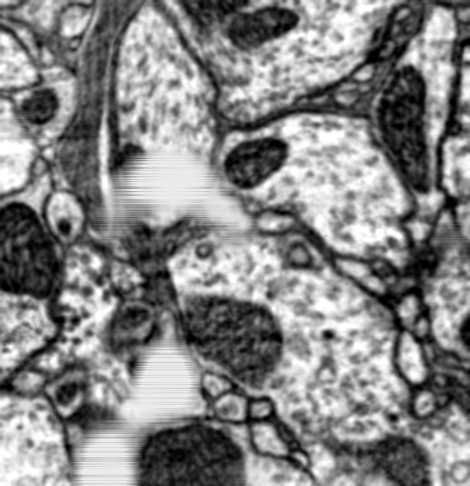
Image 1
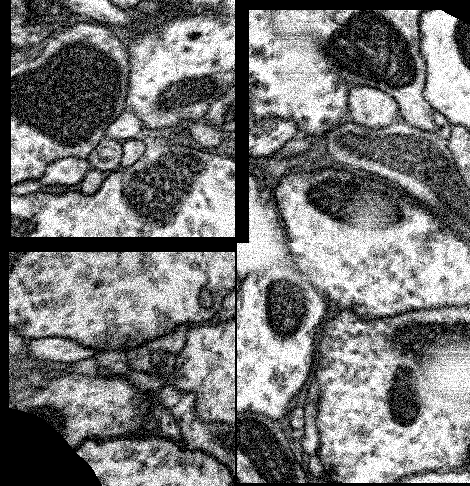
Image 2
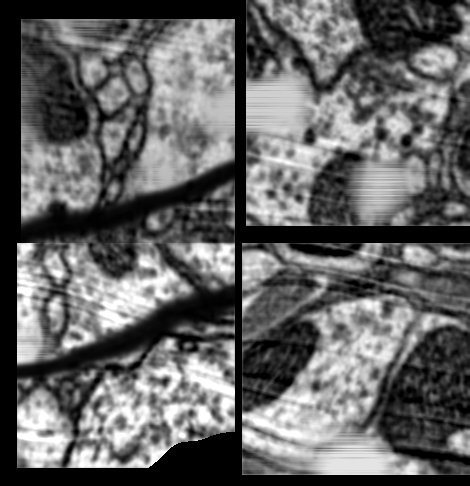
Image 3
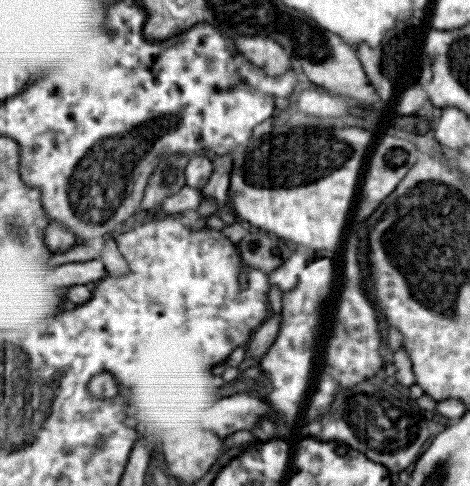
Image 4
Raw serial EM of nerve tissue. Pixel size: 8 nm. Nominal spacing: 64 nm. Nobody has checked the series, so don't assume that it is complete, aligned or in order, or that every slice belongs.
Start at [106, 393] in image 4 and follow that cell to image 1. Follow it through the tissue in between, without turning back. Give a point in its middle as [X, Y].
[425, 405]

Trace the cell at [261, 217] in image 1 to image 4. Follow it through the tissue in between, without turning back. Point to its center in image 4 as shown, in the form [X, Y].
[267, 333]

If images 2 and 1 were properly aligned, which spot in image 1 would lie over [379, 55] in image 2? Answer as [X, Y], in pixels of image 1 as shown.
[17, 243]

